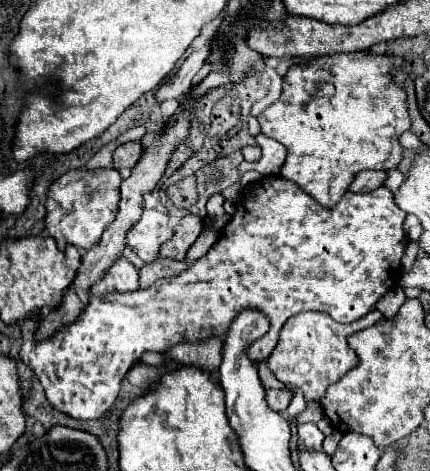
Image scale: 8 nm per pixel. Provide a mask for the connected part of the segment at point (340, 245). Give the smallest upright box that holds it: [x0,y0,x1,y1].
[20,177,410,421]

